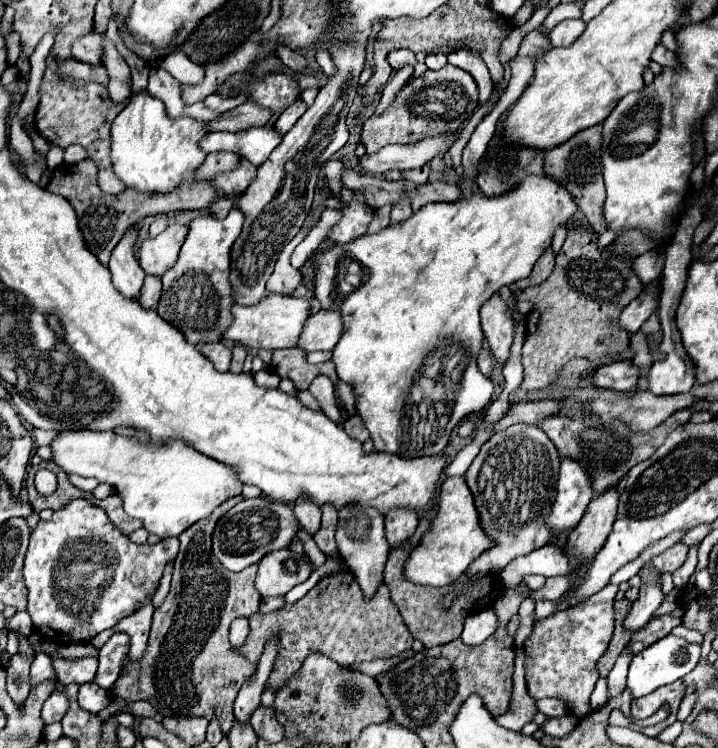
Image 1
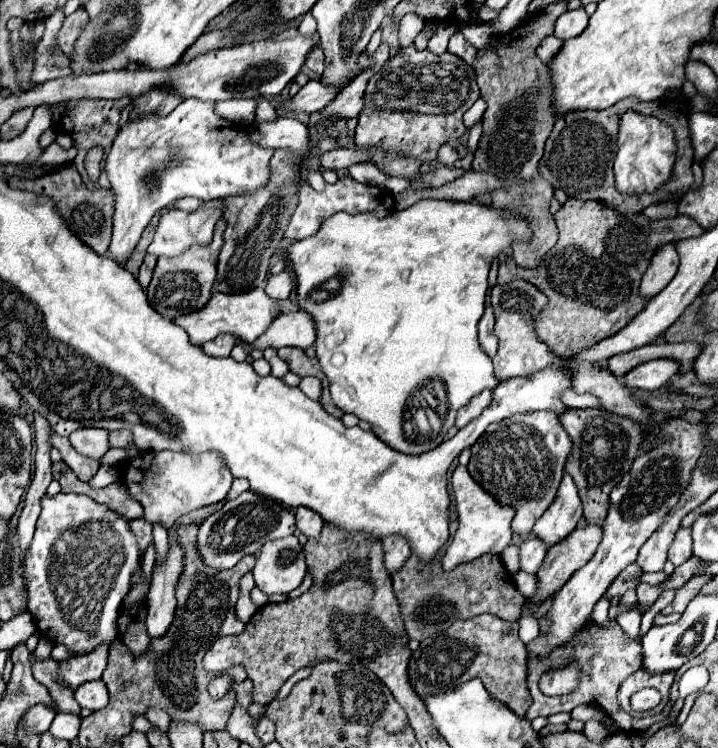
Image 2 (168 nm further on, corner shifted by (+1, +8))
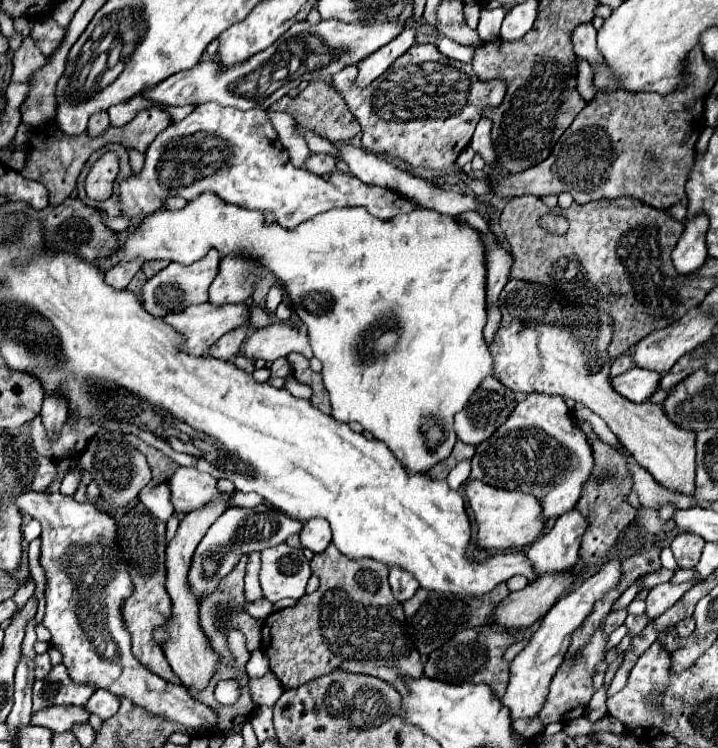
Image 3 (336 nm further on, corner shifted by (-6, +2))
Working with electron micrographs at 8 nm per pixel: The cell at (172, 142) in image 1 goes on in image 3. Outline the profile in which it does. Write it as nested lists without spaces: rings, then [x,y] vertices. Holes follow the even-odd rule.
[[[207,102],[197,106],[183,120],[165,128],[145,150],[143,170],[119,182],[121,216],[129,220],[129,228],[135,228],[149,214],[163,210],[163,202],[169,196],[193,200],[207,190],[235,206],[275,212],[279,226],[285,230],[293,230],[301,222],[331,208],[367,206],[367,210],[381,220],[389,220],[399,212],[411,212],[415,208],[415,204],[401,194],[365,184],[351,174],[335,170],[329,180],[325,180],[307,170],[295,168],[265,110],[239,110]]]

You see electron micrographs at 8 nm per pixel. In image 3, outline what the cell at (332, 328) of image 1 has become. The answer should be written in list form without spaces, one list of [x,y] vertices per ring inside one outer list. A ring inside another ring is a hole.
[[[285,322],[253,330],[243,346],[243,352],[251,360],[263,358],[265,362],[273,362],[291,352],[299,352],[305,358],[313,358],[307,332]]]

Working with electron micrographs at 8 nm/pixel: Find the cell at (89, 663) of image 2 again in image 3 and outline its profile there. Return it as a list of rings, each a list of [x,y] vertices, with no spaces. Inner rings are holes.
[[[63,664],[53,666],[45,680],[35,682],[33,686],[33,710],[53,706],[53,704],[75,704],[83,706],[89,696],[95,692],[95,686],[71,682],[67,668]]]

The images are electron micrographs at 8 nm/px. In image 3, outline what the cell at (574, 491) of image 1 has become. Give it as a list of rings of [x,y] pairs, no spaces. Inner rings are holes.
[[[577,508],[557,518],[555,526],[537,538],[529,550],[527,558],[535,566],[539,576],[571,570],[579,562],[579,544],[587,530],[587,520]]]

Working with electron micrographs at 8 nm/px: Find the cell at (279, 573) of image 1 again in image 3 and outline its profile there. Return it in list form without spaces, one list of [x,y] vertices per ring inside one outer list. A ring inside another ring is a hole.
[[[287,544],[263,550],[259,580],[265,600],[273,604],[281,598],[299,600],[305,594],[309,578],[311,568],[303,556],[303,550],[291,548]]]

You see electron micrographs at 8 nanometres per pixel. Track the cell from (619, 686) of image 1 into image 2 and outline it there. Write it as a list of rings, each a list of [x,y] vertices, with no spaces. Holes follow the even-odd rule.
[[[624,610],[616,620],[618,620],[618,624],[622,626],[622,630],[624,630],[628,636],[638,638],[640,618],[642,618],[642,612],[640,612],[640,610]]]

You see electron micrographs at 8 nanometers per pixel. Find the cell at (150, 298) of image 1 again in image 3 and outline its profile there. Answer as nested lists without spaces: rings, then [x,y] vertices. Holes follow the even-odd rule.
[[[149,260],[149,262],[143,264],[143,272],[145,272],[147,278],[153,278],[153,276],[155,276],[159,270],[163,270],[167,264],[169,264],[167,260]]]

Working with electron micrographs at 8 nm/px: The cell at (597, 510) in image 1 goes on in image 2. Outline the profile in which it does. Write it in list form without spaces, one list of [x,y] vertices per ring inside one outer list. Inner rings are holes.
[[[586,524],[584,528],[578,526],[568,540],[548,548],[544,564],[536,572],[536,592],[532,598],[526,598],[526,602],[538,604],[556,594],[570,580],[570,576],[594,556],[600,540],[602,528]]]

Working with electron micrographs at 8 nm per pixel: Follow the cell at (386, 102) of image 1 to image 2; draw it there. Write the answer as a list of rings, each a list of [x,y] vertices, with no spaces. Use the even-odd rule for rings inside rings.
[[[414,12],[404,14],[400,20],[400,46],[404,48],[404,46],[412,44],[422,28],[424,28],[424,18],[420,18]]]

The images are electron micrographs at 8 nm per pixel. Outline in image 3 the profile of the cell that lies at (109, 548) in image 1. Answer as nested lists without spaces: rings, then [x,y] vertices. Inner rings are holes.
[[[25,492],[19,496],[19,508],[29,514],[31,518],[37,518],[41,522],[41,566],[47,576],[45,586],[45,618],[43,626],[51,632],[51,646],[57,648],[63,654],[63,664],[69,670],[69,676],[75,682],[91,682],[97,688],[105,688],[113,692],[115,696],[129,698],[133,704],[149,710],[151,714],[163,714],[165,718],[171,718],[173,722],[179,722],[187,728],[213,728],[217,722],[217,714],[201,704],[195,702],[185,686],[171,684],[157,674],[149,672],[145,666],[137,662],[137,658],[131,654],[131,638],[125,628],[125,620],[121,614],[125,598],[133,592],[133,582],[129,576],[129,564],[125,562],[121,548],[117,544],[117,522],[105,514],[99,512],[93,504],[79,504],[71,496],[63,496],[61,492],[49,494],[49,492]]]

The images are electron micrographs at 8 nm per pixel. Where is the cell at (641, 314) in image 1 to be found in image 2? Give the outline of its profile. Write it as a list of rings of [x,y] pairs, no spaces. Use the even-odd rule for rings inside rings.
[[[670,242],[666,246],[662,246],[654,258],[652,264],[648,266],[644,280],[640,284],[640,294],[650,300],[652,296],[656,296],[658,292],[662,292],[666,288],[666,284],[672,280],[672,276],[676,276],[676,268],[680,264],[678,252],[676,252],[676,244]]]

